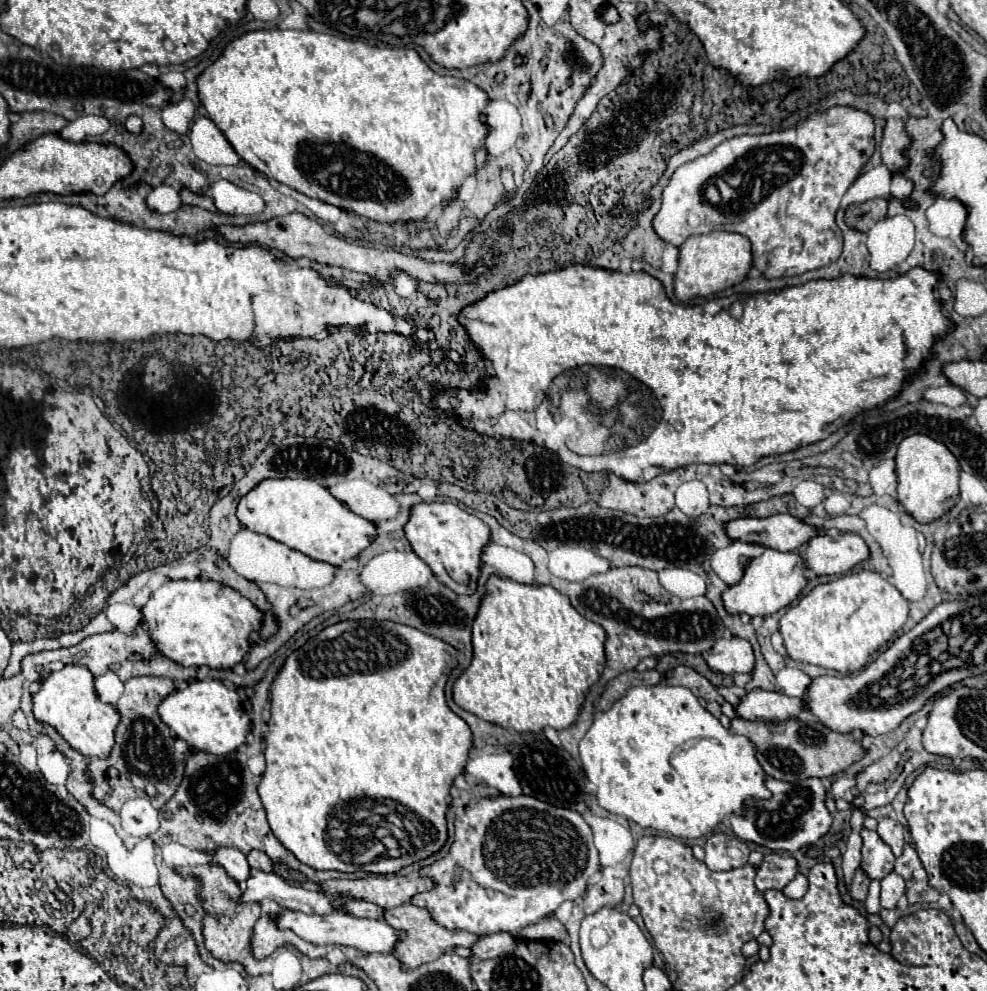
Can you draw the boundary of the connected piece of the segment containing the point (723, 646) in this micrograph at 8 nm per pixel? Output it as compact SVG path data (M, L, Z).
M740 637L718 639L708 655L708 667L726 675L732 673L752 673L756 659L752 645Z

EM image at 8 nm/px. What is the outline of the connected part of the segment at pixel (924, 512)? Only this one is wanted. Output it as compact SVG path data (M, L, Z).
M912 435L898 445L896 475L898 475L898 503L918 523L938 521L948 513L944 505L948 501L956 501L958 497L958 475L960 475L958 459L948 451L948 447L944 447L944 443L938 443L932 437Z

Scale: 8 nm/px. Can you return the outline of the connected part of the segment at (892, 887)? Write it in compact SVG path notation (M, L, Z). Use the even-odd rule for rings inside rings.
M890 873L888 877L882 879L882 893L880 893L880 903L884 909L894 909L898 899L904 895L904 879L896 873Z

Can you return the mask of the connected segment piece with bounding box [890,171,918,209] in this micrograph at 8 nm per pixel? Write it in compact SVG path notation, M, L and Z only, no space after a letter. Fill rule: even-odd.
M894 171L894 173L892 173L892 189L890 189L890 197L898 199L906 209L918 209L918 205L910 199L912 189L914 189L914 183L912 183L910 179L906 179L902 171Z

